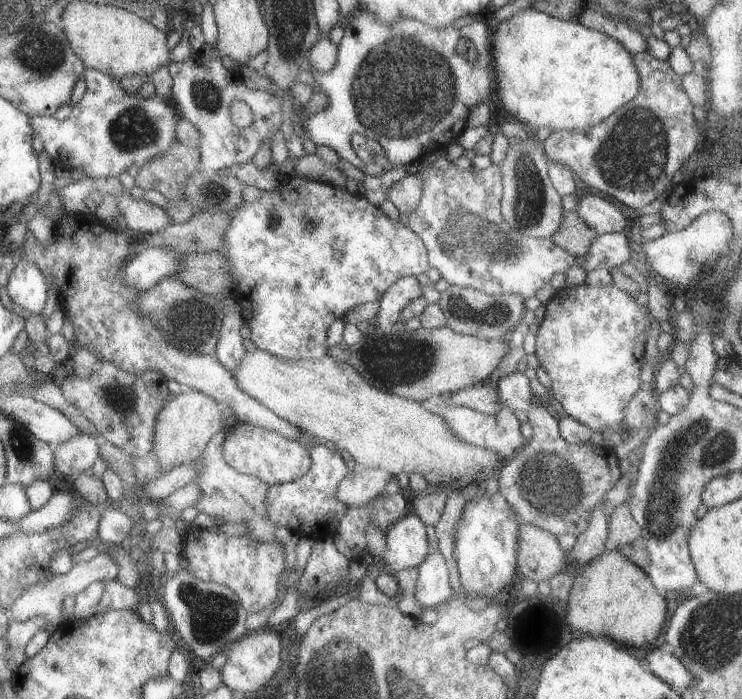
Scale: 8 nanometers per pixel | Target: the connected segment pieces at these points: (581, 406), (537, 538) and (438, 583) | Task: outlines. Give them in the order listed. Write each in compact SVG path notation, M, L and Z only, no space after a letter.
M610 282L608 286L589 286L588 284L580 284L580 286L574 286L573 288L564 288L560 291L556 291L554 297L546 305L546 312L542 322L539 324L538 331L536 332L536 352L534 354L538 357L540 365L546 369L546 372L552 380L551 397L556 399L564 408L564 413L567 416L572 416L574 420L582 422L584 426L588 426L595 438L599 438L602 434L602 430L610 430L611 433L624 433L623 419L624 410L628 406L628 402L632 399L632 396L639 392L641 388L640 372L642 372L642 364L644 364L644 354L646 350L647 331L650 329L651 322L648 319L648 315L651 314L648 305L640 305L637 302L635 294L630 294L626 290L620 290L613 282Z
M522 523L518 536L518 575L534 584L548 581L570 564L558 538Z
M437 549L431 550L418 566L419 576L415 587L415 598L423 610L435 609L454 596L446 558Z

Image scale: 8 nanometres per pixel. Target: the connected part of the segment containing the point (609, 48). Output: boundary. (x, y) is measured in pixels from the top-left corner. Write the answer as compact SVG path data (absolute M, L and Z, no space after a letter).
M532 7L524 9L498 24L492 32L496 90L494 102L502 115L516 118L531 132L540 128L550 131L584 131L606 120L638 94L638 72L632 53L608 34L588 29L578 20L550 17Z

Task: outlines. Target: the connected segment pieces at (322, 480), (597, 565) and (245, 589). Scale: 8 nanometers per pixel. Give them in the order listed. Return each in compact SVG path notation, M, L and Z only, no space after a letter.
M324 442L314 445L309 456L310 469L297 480L269 485L264 504L266 518L272 524L278 528L286 526L299 536L308 536L316 541L333 537L348 510L347 506L338 502L336 490L342 478L349 474L349 470L340 452Z
M606 551L588 562L575 576L566 602L568 626L632 649L654 647L668 614L665 596L656 591L646 572L619 551Z
M189 526L182 537L180 556L186 560L186 570L202 582L214 582L232 590L240 606L249 614L274 607L283 592L285 578L285 548L277 539L260 542L250 536L226 534L224 527Z

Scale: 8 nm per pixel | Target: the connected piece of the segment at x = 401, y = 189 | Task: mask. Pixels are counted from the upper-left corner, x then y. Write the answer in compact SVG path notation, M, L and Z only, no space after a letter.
M407 174L388 188L388 200L400 211L400 214L410 217L418 207L422 193L422 178Z

